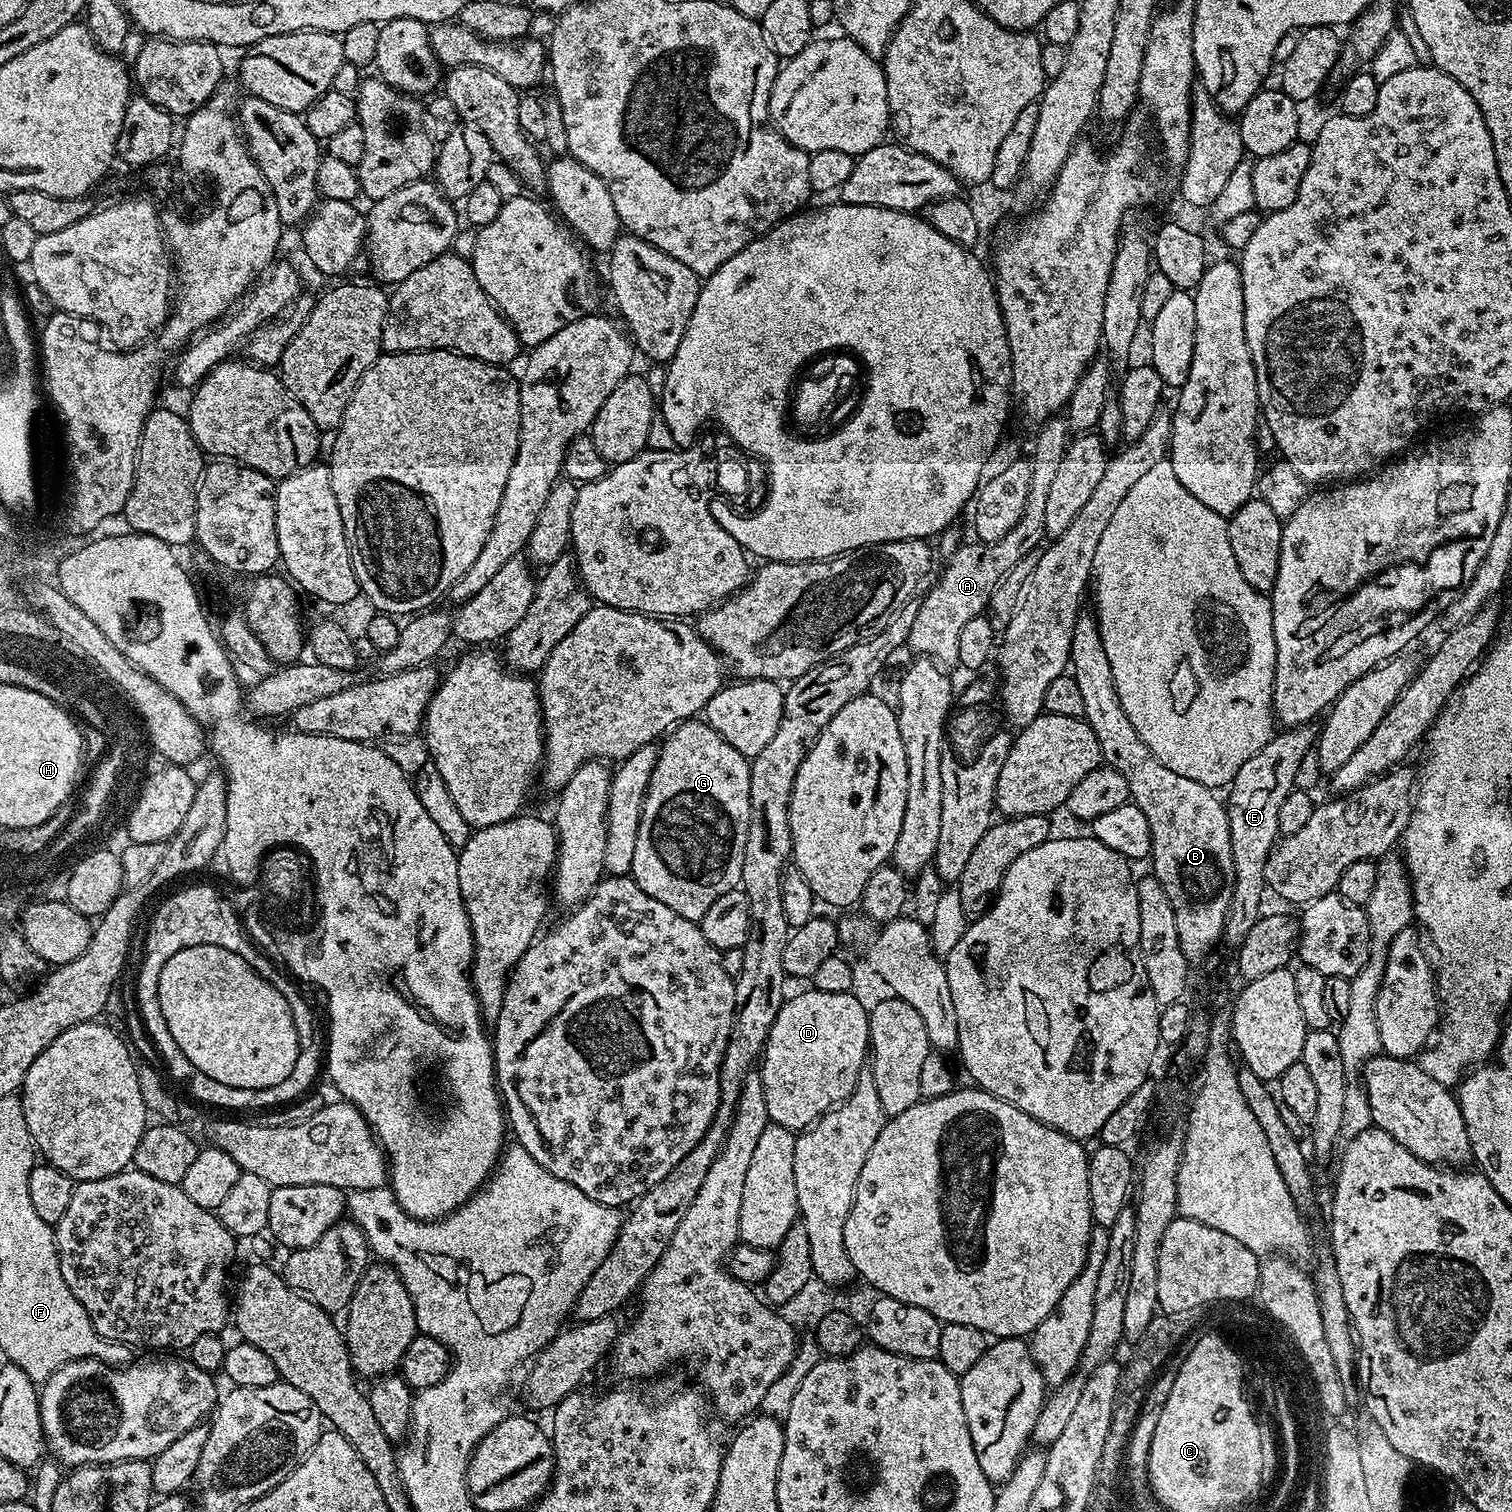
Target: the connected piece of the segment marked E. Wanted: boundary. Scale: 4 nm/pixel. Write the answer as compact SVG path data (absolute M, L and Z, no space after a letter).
M1315 723L1292 726L1280 731L1273 735L1270 742L1266 742L1266 746L1262 746L1262 750L1258 750L1258 754L1246 758L1246 762L1242 762L1238 774L1227 789L1229 792L1228 796L1226 795L1226 807L1230 822L1230 846L1234 856L1234 882L1232 883L1232 901L1228 907L1228 917L1224 923L1222 940L1225 945L1228 943L1232 950L1239 949L1246 934L1250 934L1250 926L1254 926L1254 922L1259 920L1262 915L1260 903L1263 902L1264 896L1266 897L1266 858L1280 836L1278 809L1294 790L1294 777L1297 775L1298 766L1307 755L1314 752L1317 744L1318 728Z

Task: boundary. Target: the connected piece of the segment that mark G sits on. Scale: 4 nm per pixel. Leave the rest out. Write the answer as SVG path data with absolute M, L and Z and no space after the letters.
M700 718L677 724L667 733L659 749L658 762L654 774L650 774L650 786L642 806L642 822L638 826L638 843L630 875L650 898L658 898L662 906L670 906L670 910L682 914L682 918L699 922L722 894L740 888L742 854L750 830L752 765L749 757L738 754L718 730Z

